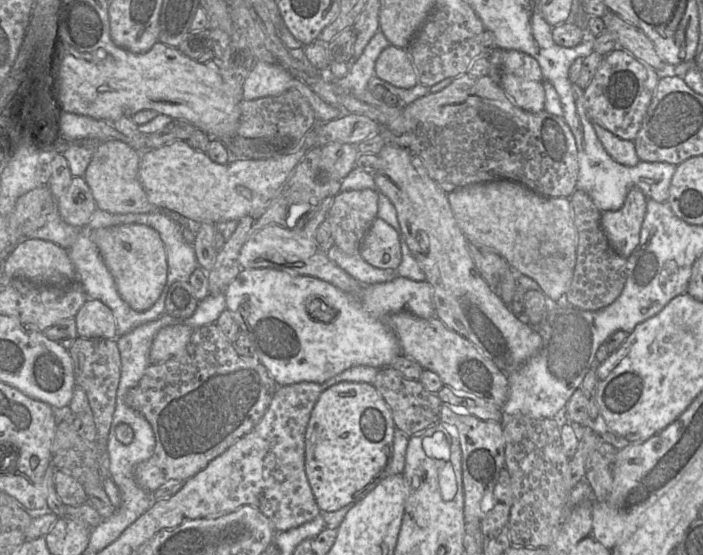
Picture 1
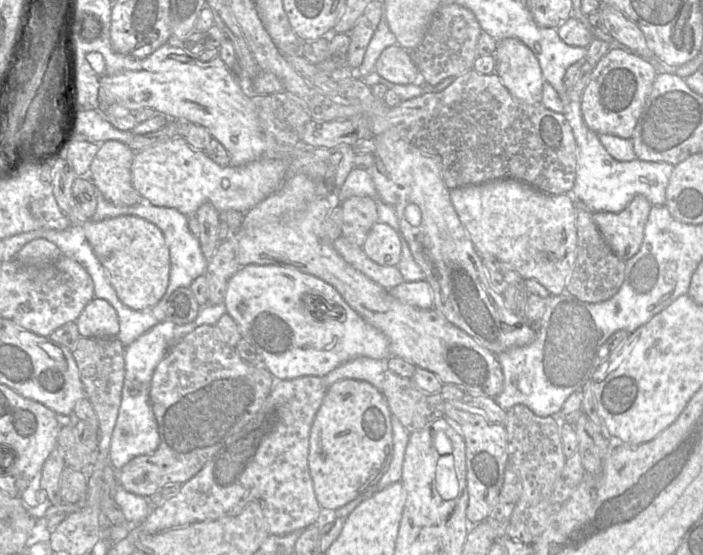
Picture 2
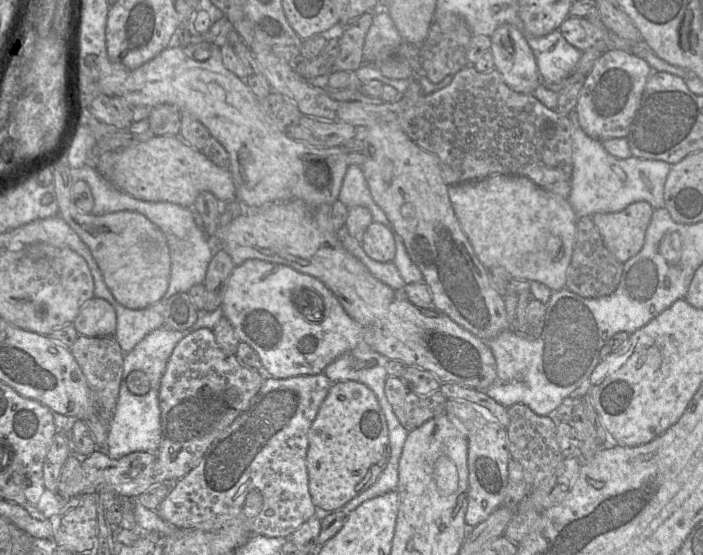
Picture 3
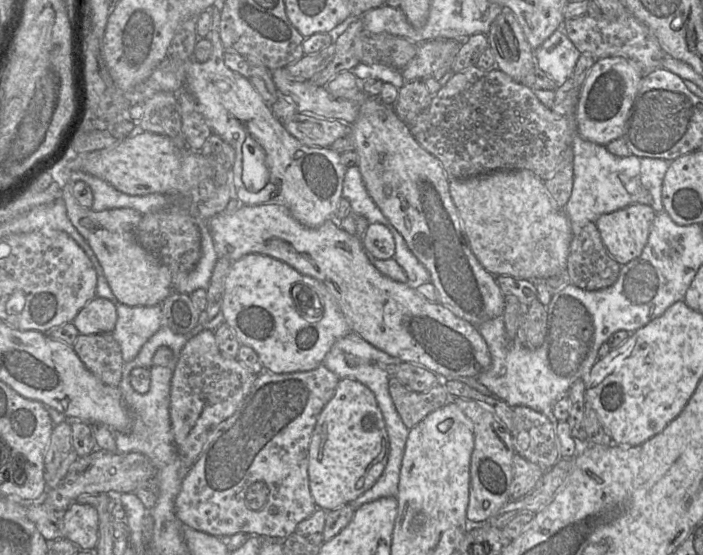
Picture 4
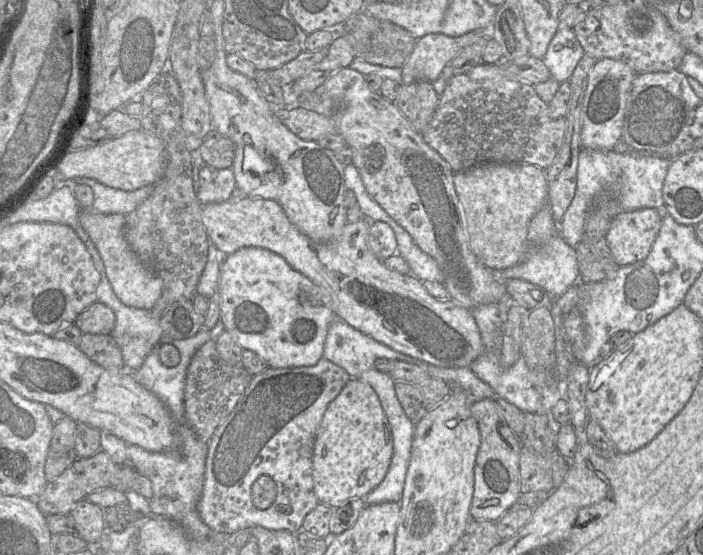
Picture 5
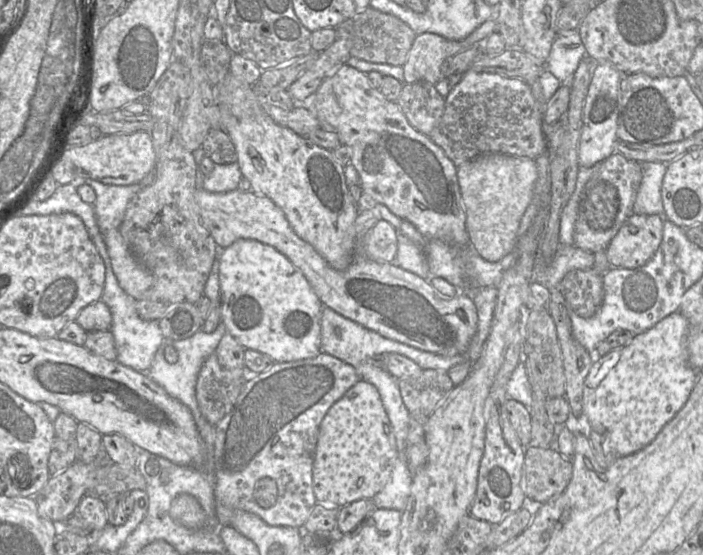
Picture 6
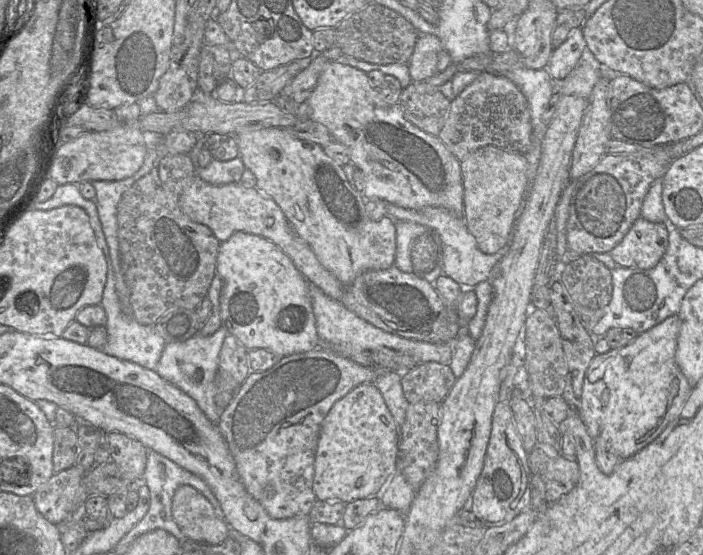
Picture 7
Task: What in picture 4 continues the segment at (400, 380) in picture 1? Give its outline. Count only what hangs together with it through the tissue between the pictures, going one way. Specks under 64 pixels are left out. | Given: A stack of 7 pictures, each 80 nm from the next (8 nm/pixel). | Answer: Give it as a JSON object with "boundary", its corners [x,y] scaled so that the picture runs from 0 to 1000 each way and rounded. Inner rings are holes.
{"boundary":[[[555,679],[552,695],[562,735],[582,775],[640,721],[632,686],[605,706],[582,703],[563,679]]]}

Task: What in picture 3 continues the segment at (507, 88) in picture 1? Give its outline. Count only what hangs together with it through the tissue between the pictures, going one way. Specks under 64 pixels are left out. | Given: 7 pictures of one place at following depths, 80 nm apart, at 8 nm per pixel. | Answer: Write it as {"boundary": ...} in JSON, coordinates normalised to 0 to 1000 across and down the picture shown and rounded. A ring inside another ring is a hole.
{"boundary":[[[727,43],[710,47],[697,65],[704,124],[733,166],[758,169],[771,142],[745,63]]]}

